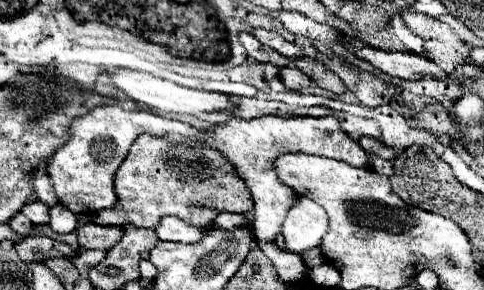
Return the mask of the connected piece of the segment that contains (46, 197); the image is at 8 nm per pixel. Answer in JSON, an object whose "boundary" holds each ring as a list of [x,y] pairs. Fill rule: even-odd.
{"boundary":[[[38,163],[34,169],[34,191],[36,191],[36,197],[48,207],[54,207],[58,203],[56,193],[52,189],[52,181],[46,173],[46,163]]]}

